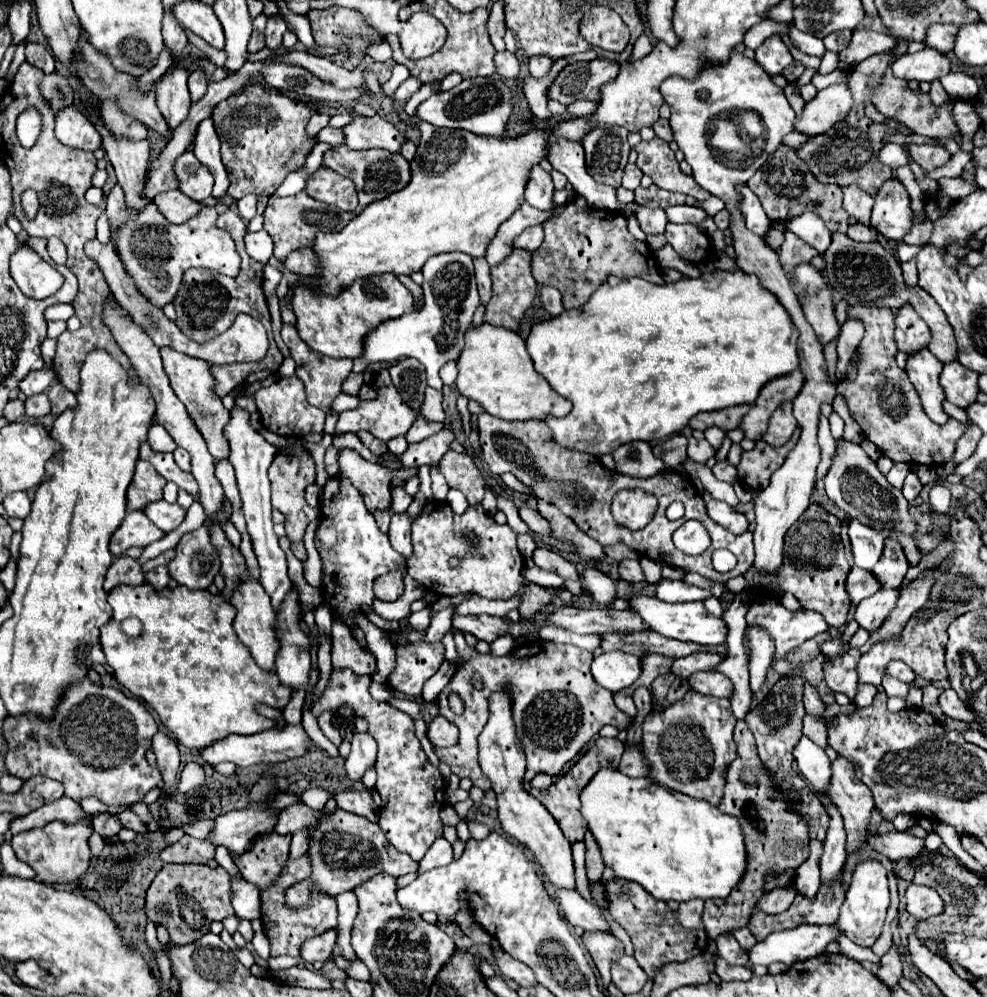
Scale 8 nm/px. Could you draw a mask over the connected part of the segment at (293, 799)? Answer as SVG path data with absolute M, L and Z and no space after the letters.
M278 793L276 801L272 801L268 809L250 809L252 805L248 805L244 809L220 815L216 819L216 829L212 831L208 841L212 841L214 845L224 845L232 853L240 855L244 853L252 837L272 831L278 821L278 813L294 803L302 803L296 793Z

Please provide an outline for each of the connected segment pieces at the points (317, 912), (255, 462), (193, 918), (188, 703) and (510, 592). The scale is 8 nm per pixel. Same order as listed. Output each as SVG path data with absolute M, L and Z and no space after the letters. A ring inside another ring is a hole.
M302 855L298 859L288 857L288 861L286 861L282 873L278 875L278 879L274 881L274 885L262 891L262 923L264 923L264 931L270 939L270 957L278 957L278 955L298 957L300 945L304 939L336 927L338 913L336 913L336 901L332 897L310 897L310 903L296 911L286 905L286 889L296 885L298 881L310 879L310 873L312 873L312 865L308 861L308 855Z
M234 407L232 409L232 419L226 425L226 439L230 443L230 461L236 469L236 479L238 479L238 489L240 489L240 497L242 497L242 511L244 511L244 519L246 519L246 531L250 535L252 541L252 549L254 555L258 559L260 565L260 583L266 589L266 593L272 599L274 609L280 607L280 603L284 601L286 593L292 589L292 581L288 577L288 567L286 567L286 555L278 545L278 537L272 531L272 505L270 505L270 481L268 481L268 467L278 451L278 447L274 443L268 443L258 431L254 431L248 423L248 411Z
M164 865L146 893L144 911L154 925L166 927L172 943L194 943L210 931L212 921L222 921L234 913L230 903L230 875L222 867L210 869L208 865Z
M144 583L140 587L118 585L108 593L108 603L112 607L112 621L100 629L100 641L106 659L114 669L114 677L134 697L140 697L154 707L160 721L184 747L206 749L228 735L254 735L274 727L272 719L256 713L256 705L264 703L274 709L284 709L294 689L280 685L274 671L268 673L268 669L260 669L256 661L252 661L252 655L244 649L232 627L236 609L232 609L222 595L190 591L184 587L156 591L152 585Z
M446 501L424 507L422 515L412 524L414 555L408 557L408 575L436 595L460 595L478 593L486 599L510 599L522 595L520 615L536 623L544 609L552 603L552 591L530 583L524 575L524 559L516 547L516 533L508 525L498 525L482 505L468 507L464 515L456 515ZM479 534L477 548L472 546L471 536ZM458 557L458 567L450 567L448 559Z

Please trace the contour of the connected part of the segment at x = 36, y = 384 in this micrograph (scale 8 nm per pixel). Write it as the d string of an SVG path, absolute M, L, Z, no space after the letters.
M44 367L44 369L38 369L38 371L28 373L28 377L24 377L24 381L20 381L18 389L20 389L26 397L30 397L30 395L36 395L36 393L46 391L54 377L56 377L56 373L54 373L50 367Z

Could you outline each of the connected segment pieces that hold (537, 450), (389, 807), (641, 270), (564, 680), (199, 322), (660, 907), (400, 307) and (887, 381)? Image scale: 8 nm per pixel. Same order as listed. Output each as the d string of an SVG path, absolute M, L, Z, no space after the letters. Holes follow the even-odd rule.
M480 413L478 415L478 429L480 429L480 443L482 443L484 461L488 463L490 471L494 475L500 475L500 473L506 473L506 471L514 473L516 479L522 481L522 485L530 491L532 497L542 499L542 501L550 501L552 505L556 505L566 517L570 517L584 533L588 533L598 543L612 545L612 543L622 541L630 549L638 551L642 557L648 557L652 561L666 563L666 565L672 565L672 567L690 569L690 571L700 573L700 575L704 575L712 581L728 581L732 577L744 575L744 571L752 567L752 557L754 557L752 533L746 531L742 535L734 535L734 533L728 533L728 529L716 525L708 517L704 499L690 479L674 473L674 471L662 471L662 473L656 473L654 477L638 479L638 477L628 477L624 473L604 469L604 465L598 461L598 457L556 445L552 441L552 431L548 431L548 425L542 423L542 421L522 421L522 423L514 421L512 423L512 421L496 419L488 413ZM636 487L644 489L648 493L654 493L658 497L660 505L658 505L658 513L654 517L654 523L658 523L658 525L648 525L642 531L628 531L628 529L618 527L614 523L612 513L610 513L610 503L612 503L612 497L620 489L636 489ZM672 501L682 501L684 507L686 507L684 517L678 519L678 521L668 521L666 515L664 515L666 507ZM688 519L702 521L704 527L708 529L710 537L712 537L710 549L706 549L704 555L700 555L700 559L680 553L672 543L672 533ZM716 549L728 549L736 555L738 565L732 569L732 573L718 573L712 567L712 553Z
M332 669L328 687L320 701L314 703L312 713L318 717L322 711L338 711L342 705L352 705L356 715L362 715L368 719L370 727L368 733L378 741L378 781L376 791L382 797L380 807L380 827L386 833L388 841L400 849L402 853L408 853L414 861L420 861L424 853L430 849L430 845L442 835L442 821L440 821L440 807L444 803L444 779L434 767L426 753L422 751L422 745L414 733L412 719L390 707L388 703L378 703L370 697L368 685L372 679L368 675L354 675L350 669L338 671Z
M576 197L576 205L568 205L560 215L544 221L542 227L544 227L544 243L540 245L540 249L536 249L536 253L532 253L532 275L540 285L556 287L564 297L566 309L582 307L610 275L620 279L642 277L650 283L664 283L654 257L650 255L648 249L640 247L640 243L632 237L632 233L626 227L626 219L612 211L588 207L584 197Z
M456 635L458 653L464 657L464 663L458 665L450 683L442 689L440 715L450 719L460 729L458 745L450 749L436 749L436 755L446 763L452 773L460 779L468 777L476 787L490 791L490 781L478 765L478 735L488 719L488 697L498 689L508 689L512 695L512 713L516 721L516 733L524 743L528 771L524 785L538 773L548 773L552 777L560 775L562 767L570 763L578 751L594 737L604 725L614 725L616 729L628 729L632 717L616 709L612 691L600 687L592 673L590 663L594 655L590 651L578 649L574 645L556 645L550 641L530 641L520 647L514 647L508 655L480 655L476 649L468 649L464 635ZM472 681L482 683L482 689L474 689ZM456 693L464 701L464 713L452 713L448 705L448 695Z
M226 211L226 213L218 215L216 227L220 227L220 229L228 231L230 235L234 235L234 243L238 245L238 253L242 257L240 275L234 279L234 277L218 275L218 273L212 273L212 271L204 271L204 269L188 269L184 273L182 285L180 285L180 289L178 289L178 293L176 293L174 301L172 301L172 305L176 307L176 325L178 325L178 329L184 335L188 335L190 339L194 339L196 343L204 343L204 341L224 333L234 323L236 315L248 313L254 319L260 319L260 323L264 323L264 327L268 329L268 335L272 335L270 313L268 313L268 307L266 307L264 293L260 289L264 269L244 249L246 223L238 217L238 213Z
M614 877L610 883L604 885L604 889L606 889L608 911L612 919L618 921L630 935L636 949L634 957L648 977L654 977L660 971L660 967L666 963L672 961L682 963L706 951L708 937L702 925L702 907L704 907L702 899L680 903L680 909L674 911L664 901L658 901L652 895L648 895L638 883L630 883Z
M384 273L384 275L374 275L368 279L358 279L354 281L348 289L344 289L338 297L330 297L330 295L312 295L306 293L308 289L304 287L296 287L294 289L294 297L292 297L292 307L296 313L296 329L300 333L300 337L318 353L340 359L340 357L360 357L364 353L364 337L374 329L374 325L380 325L382 321L388 319L398 319L404 313L412 313L414 311L414 299L410 295L410 291L398 281L396 275L392 273Z
M850 307L848 317L858 317L866 325L866 335L858 347L858 375L854 381L842 381L838 395L844 397L848 411L860 425L864 437L872 441L882 455L892 459L892 463L932 467L948 463L956 449L956 441L966 431L968 423L948 419L948 423L940 427L928 419L906 371L894 361L898 349L894 343L892 311L878 307Z

